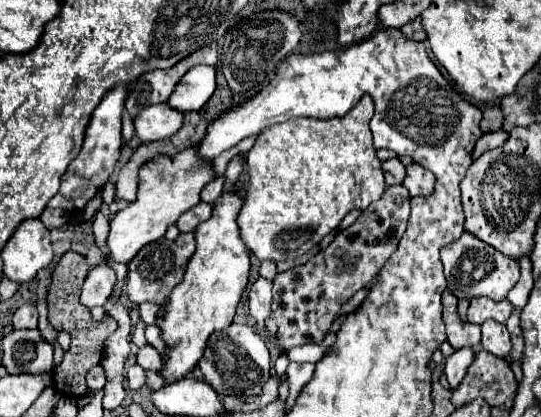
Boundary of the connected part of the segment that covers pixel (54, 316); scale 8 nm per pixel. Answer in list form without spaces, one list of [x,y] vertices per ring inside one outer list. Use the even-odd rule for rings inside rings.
[[[65,253],[61,257],[61,261],[57,263],[57,267],[53,269],[53,275],[51,275],[51,285],[47,289],[47,309],[49,309],[49,323],[55,327],[55,329],[63,329],[71,335],[71,347],[65,351],[63,355],[63,361],[53,369],[53,383],[57,387],[57,391],[65,397],[71,397],[71,399],[79,399],[83,397],[89,387],[85,383],[85,375],[91,367],[99,365],[101,361],[101,353],[103,353],[103,343],[105,339],[117,329],[117,321],[115,319],[107,319],[107,321],[93,321],[91,315],[89,315],[89,309],[83,307],[79,303],[79,293],[81,293],[81,285],[85,281],[89,273],[89,265],[85,261],[83,255],[79,253]]]

